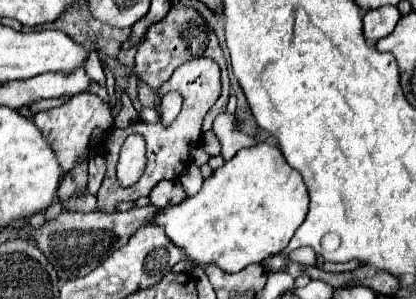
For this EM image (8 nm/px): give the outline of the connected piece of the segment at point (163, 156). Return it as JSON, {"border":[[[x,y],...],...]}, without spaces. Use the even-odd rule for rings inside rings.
{"border":[[[197,58],[197,60],[191,60],[183,66],[179,66],[173,76],[169,78],[167,84],[161,86],[159,94],[157,94],[157,104],[159,104],[159,98],[169,92],[169,90],[177,90],[181,92],[181,96],[185,98],[185,104],[177,116],[177,120],[171,124],[171,126],[163,126],[163,124],[145,124],[145,122],[135,122],[131,124],[129,128],[121,130],[121,128],[115,128],[113,132],[113,138],[111,142],[107,144],[105,148],[105,158],[107,158],[107,174],[103,178],[103,184],[97,192],[97,202],[99,202],[99,208],[105,210],[105,212],[113,212],[115,210],[115,204],[119,202],[135,202],[137,198],[141,196],[149,196],[151,188],[159,182],[159,180],[173,180],[177,176],[181,176],[189,164],[189,156],[191,156],[191,150],[199,144],[201,140],[201,120],[205,116],[205,112],[213,106],[213,102],[219,98],[219,92],[221,92],[221,84],[219,84],[219,66],[217,62],[209,60],[209,58]],[[129,134],[141,134],[147,142],[147,168],[145,168],[145,174],[141,176],[141,180],[129,188],[121,188],[117,184],[117,178],[115,178],[115,166],[117,166],[117,158],[119,158],[119,150],[121,150],[121,144],[125,142],[125,138]]]}

